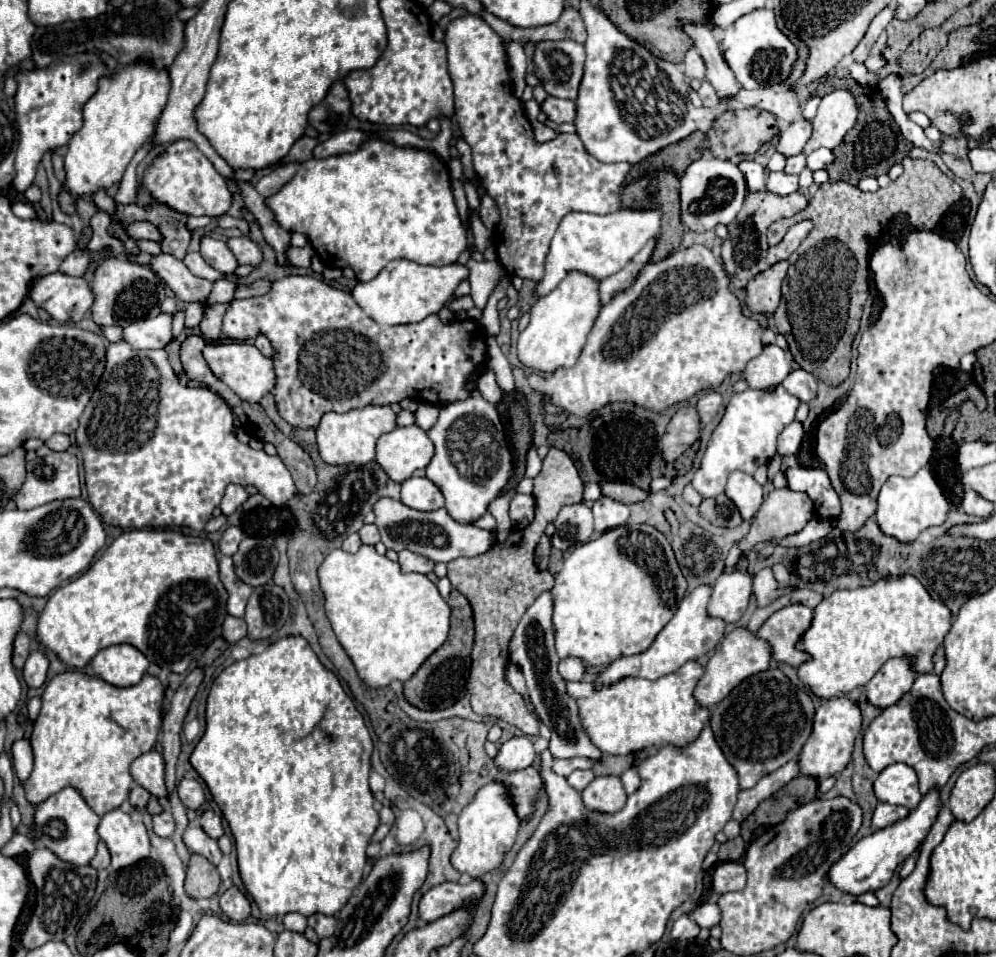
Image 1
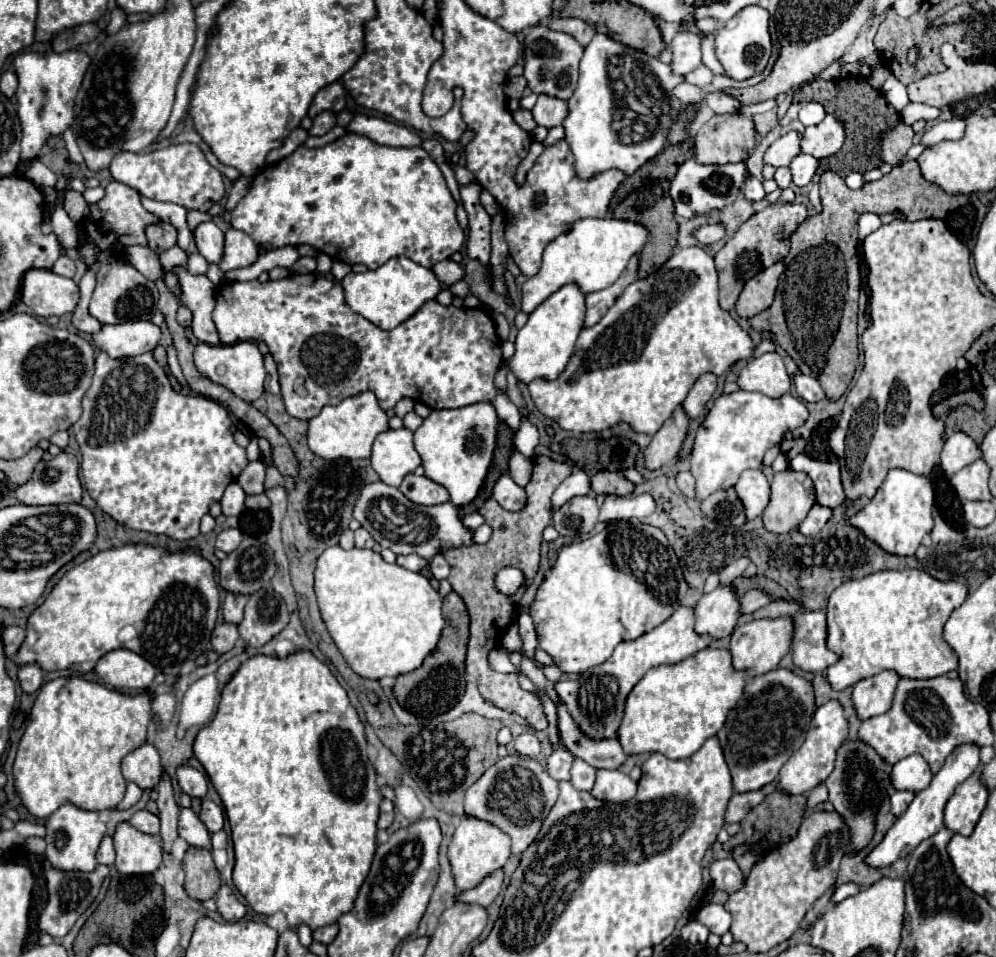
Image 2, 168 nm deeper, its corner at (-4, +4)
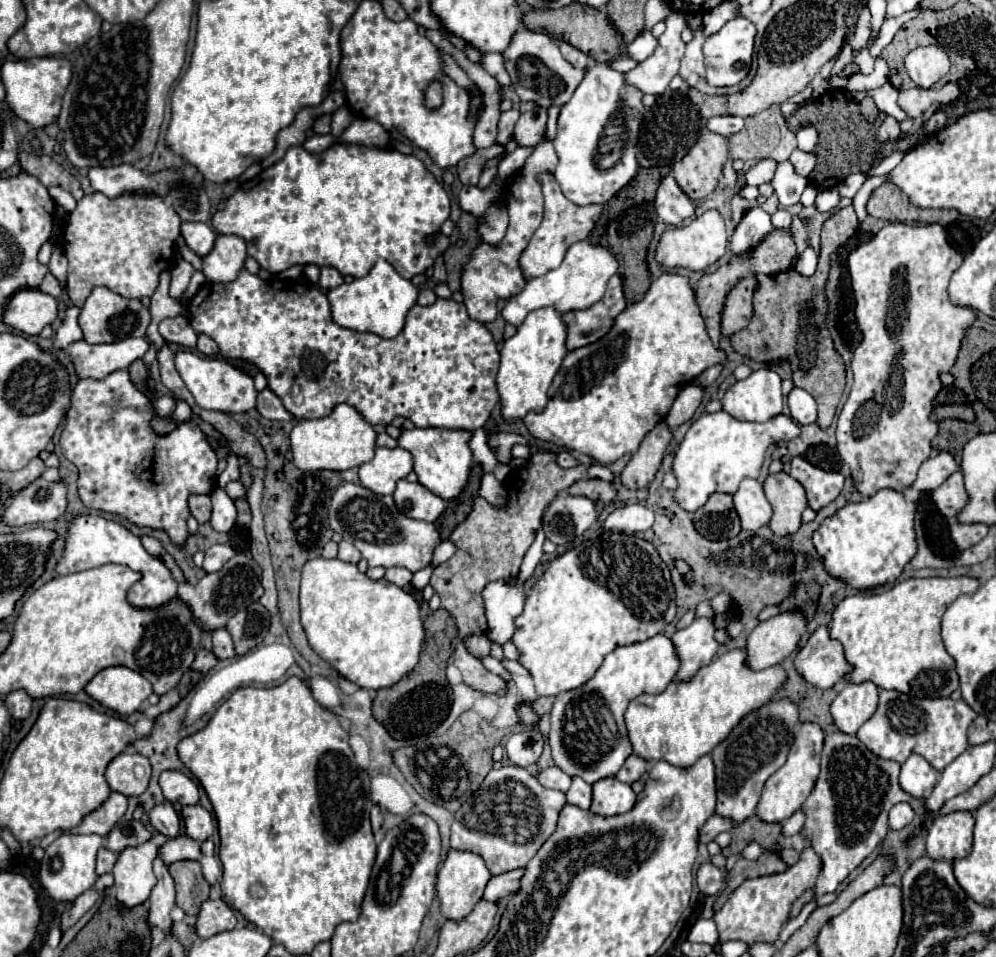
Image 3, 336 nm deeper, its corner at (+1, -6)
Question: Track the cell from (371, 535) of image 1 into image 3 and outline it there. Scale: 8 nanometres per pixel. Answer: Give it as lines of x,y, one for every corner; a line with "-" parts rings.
340,541
338,543
338,559
348,561
348,563
358,563
360,561
360,551
352,543

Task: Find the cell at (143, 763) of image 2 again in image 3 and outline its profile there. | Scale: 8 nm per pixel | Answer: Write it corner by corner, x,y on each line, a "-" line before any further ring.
126,751
110,761
106,769
106,781
112,791
118,791
126,797
142,795
148,787
150,771
150,761
144,755

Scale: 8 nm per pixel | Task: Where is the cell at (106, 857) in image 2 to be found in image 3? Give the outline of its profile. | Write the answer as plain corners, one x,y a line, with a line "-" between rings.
102,847
102,849
98,851
98,859
96,859
96,873
98,873
98,875
110,873
110,871
114,869
116,859
118,859
116,853
112,853
112,851
108,851
106,847

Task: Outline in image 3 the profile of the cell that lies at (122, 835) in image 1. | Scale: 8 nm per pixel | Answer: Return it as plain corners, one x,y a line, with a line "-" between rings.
158,833
144,845
128,847
118,855
112,873
116,899
124,907
138,907
150,897
156,883
156,877
152,873
152,861
156,859
156,851
164,841
166,837

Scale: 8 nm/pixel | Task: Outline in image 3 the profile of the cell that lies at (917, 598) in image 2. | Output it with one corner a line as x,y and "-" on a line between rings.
932,577
906,579
882,593
846,597
830,623
830,635
844,645
846,659
854,667
846,681
872,681
880,689
894,689
920,699
950,697
960,681
956,663
940,637
940,621
960,595
974,593
978,587
980,581
972,577

